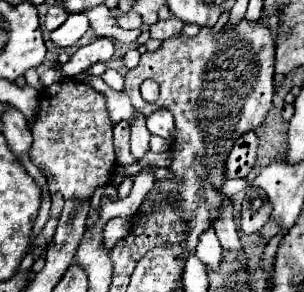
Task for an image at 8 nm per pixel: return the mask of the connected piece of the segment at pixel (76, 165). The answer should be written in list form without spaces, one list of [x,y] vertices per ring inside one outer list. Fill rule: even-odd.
[[[64,79],[40,91],[40,109],[32,129],[34,141],[30,149],[30,159],[46,175],[52,193],[52,217],[34,239],[36,247],[48,245],[52,241],[58,225],[58,215],[62,213],[66,199],[90,199],[98,185],[110,181],[110,175],[116,167],[112,165],[112,131],[105,97],[94,91],[90,85],[74,79]]]

